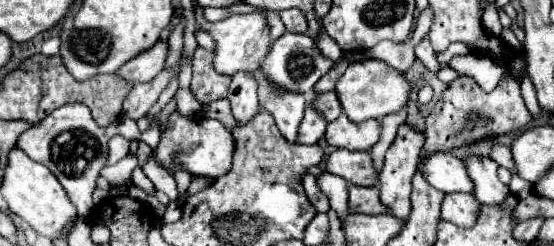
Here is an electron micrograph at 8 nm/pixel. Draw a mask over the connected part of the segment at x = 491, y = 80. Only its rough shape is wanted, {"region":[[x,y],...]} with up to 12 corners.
{"region":[[454,56],[449,66],[492,91],[506,71],[489,57]]}

